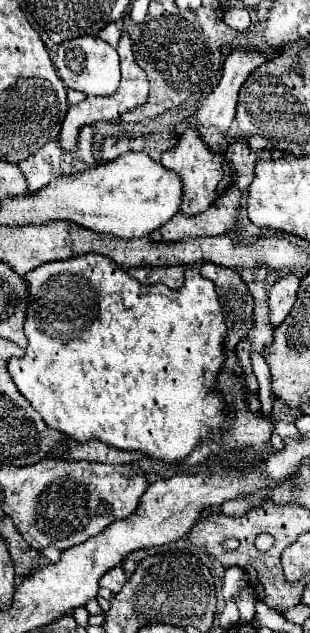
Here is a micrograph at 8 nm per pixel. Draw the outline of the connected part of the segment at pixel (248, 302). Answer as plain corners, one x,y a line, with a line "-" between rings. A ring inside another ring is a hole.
204,262
200,266
200,274
204,278
210,278
216,284
222,314
224,314
226,326
228,326
226,348
236,350
236,346
248,336
248,332
254,324
254,302
252,302
254,298
248,290
246,282
240,278
240,274
236,270

